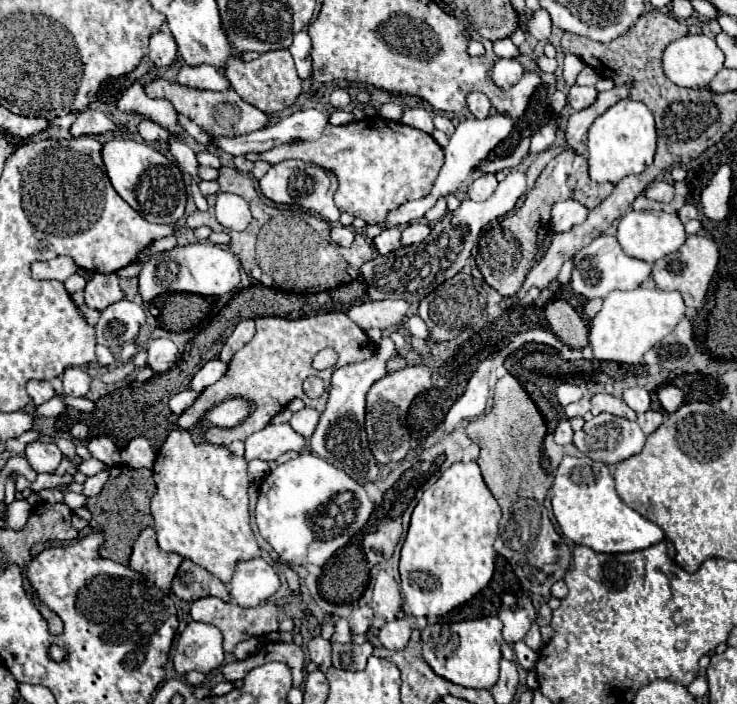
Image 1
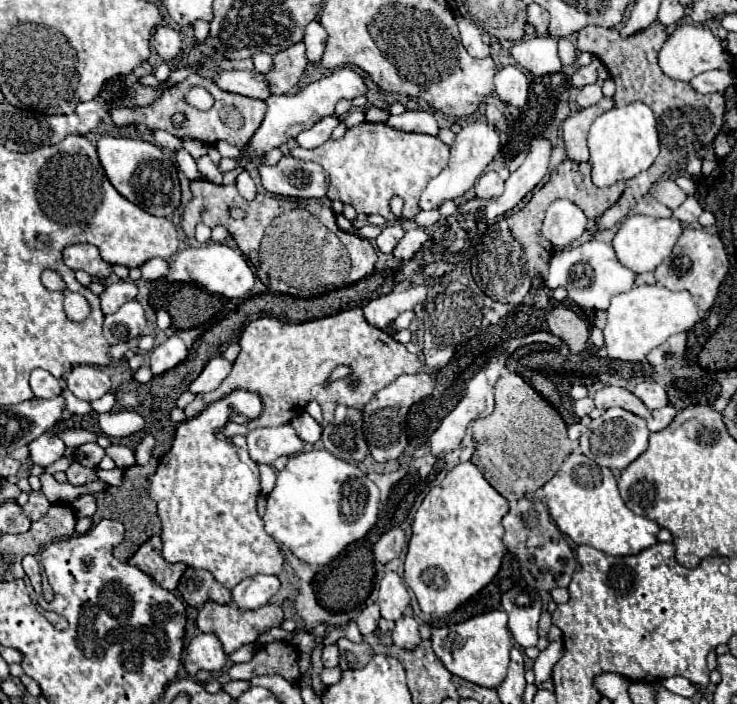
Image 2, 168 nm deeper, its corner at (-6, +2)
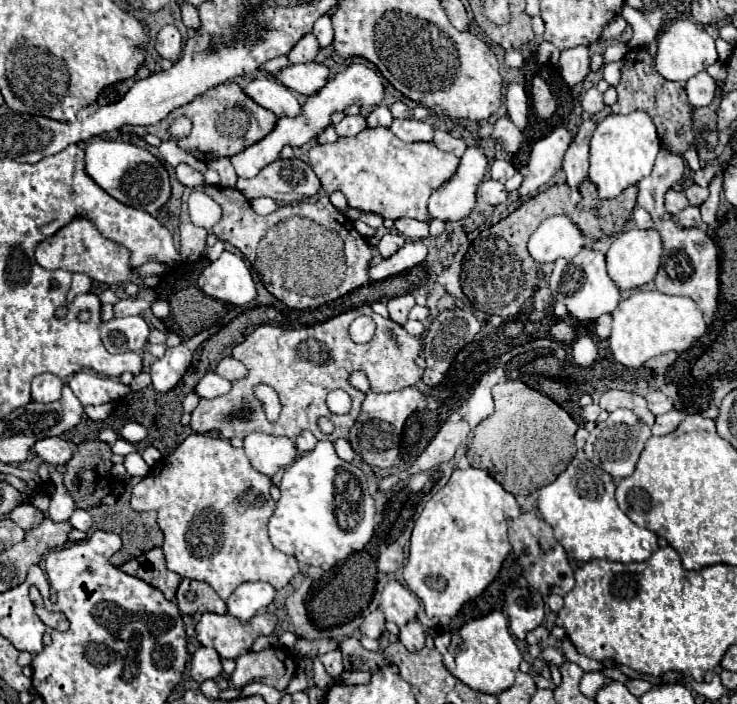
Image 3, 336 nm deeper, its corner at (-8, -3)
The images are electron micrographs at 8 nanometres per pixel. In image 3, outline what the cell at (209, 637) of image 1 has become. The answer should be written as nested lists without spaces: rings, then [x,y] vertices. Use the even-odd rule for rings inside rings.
[[[198,647],[192,655],[190,667],[192,667],[190,675],[196,683],[204,683],[204,681],[214,679],[222,673],[220,657],[218,657],[216,649],[210,649],[210,647]]]

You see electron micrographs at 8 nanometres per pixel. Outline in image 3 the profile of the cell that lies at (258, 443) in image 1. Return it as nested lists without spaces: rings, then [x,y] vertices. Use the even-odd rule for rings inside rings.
[[[250,433],[244,437],[244,451],[250,465],[266,477],[272,477],[278,469],[294,463],[298,451],[288,437],[268,437],[264,433]]]

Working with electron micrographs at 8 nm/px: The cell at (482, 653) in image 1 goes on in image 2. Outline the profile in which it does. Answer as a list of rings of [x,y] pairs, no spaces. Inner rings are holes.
[[[492,610],[470,618],[462,624],[432,628],[432,648],[436,656],[442,660],[448,672],[460,676],[468,682],[474,682],[484,688],[498,688],[506,678],[506,670],[510,664],[510,644],[512,634],[508,630],[508,616],[504,610]]]

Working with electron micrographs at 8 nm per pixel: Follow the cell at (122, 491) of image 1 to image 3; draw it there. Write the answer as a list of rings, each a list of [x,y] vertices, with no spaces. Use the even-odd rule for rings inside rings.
[[[126,491],[114,505],[100,505],[100,507],[94,507],[88,511],[94,519],[94,525],[92,529],[88,529],[88,533],[96,531],[96,529],[102,529],[102,531],[112,531],[116,535],[122,537],[122,549],[110,559],[112,565],[120,567],[124,565],[126,561],[130,561],[132,557],[138,557],[140,553],[146,553],[154,547],[162,547],[162,541],[164,541],[164,535],[156,523],[156,513],[154,511],[134,511],[130,509],[130,491]]]

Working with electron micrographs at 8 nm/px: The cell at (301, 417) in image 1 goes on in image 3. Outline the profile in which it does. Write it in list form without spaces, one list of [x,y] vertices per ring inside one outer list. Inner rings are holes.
[[[302,431],[298,437],[296,437],[296,449],[300,451],[300,453],[308,453],[308,451],[312,451],[314,447],[316,447],[316,437],[310,433],[310,431]]]

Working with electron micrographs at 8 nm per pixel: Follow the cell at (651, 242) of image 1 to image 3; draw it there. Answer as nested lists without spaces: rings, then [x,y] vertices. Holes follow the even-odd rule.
[[[654,229],[624,231],[614,239],[614,243],[610,245],[610,249],[606,253],[608,275],[622,293],[630,291],[630,289],[636,289],[636,287],[642,287],[656,277],[656,271],[660,267],[660,257],[662,257],[660,235]]]

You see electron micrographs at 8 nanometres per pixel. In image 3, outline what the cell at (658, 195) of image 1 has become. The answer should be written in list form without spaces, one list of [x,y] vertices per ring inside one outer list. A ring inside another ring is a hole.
[[[668,191],[666,193],[666,211],[670,213],[670,215],[678,215],[684,207],[688,207],[688,199],[686,199],[686,195],[682,193],[682,191]]]

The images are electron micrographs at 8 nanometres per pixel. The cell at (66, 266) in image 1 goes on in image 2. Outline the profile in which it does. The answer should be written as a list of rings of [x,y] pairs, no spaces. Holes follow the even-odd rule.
[[[74,244],[64,248],[62,260],[70,270],[84,270],[100,280],[112,274],[112,266],[98,256],[98,248],[94,248],[92,244]]]

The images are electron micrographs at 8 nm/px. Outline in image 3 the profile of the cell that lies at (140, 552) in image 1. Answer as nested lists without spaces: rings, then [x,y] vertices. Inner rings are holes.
[[[158,547],[136,557],[136,559],[132,559],[132,561],[128,561],[128,563],[124,563],[120,567],[120,571],[124,571],[126,575],[138,577],[138,579],[146,581],[148,585],[160,589],[168,601],[174,601],[176,589],[182,581],[176,573],[168,571],[166,561],[164,561],[164,553]]]

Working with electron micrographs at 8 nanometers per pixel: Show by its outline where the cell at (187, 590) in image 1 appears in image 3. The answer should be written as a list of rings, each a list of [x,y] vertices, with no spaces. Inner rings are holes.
[[[182,579],[176,591],[176,603],[182,615],[202,615],[202,613],[226,613],[226,603],[216,595],[216,591],[202,581]]]

